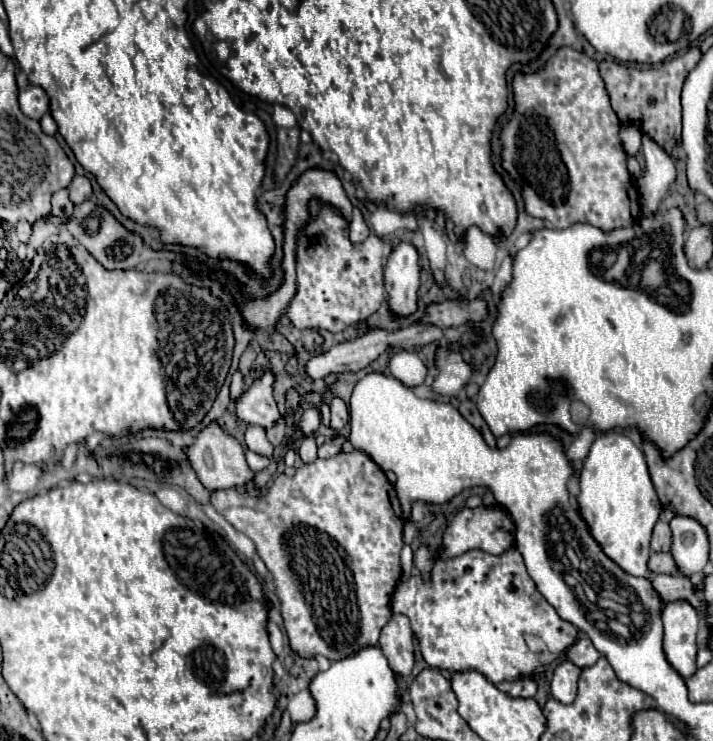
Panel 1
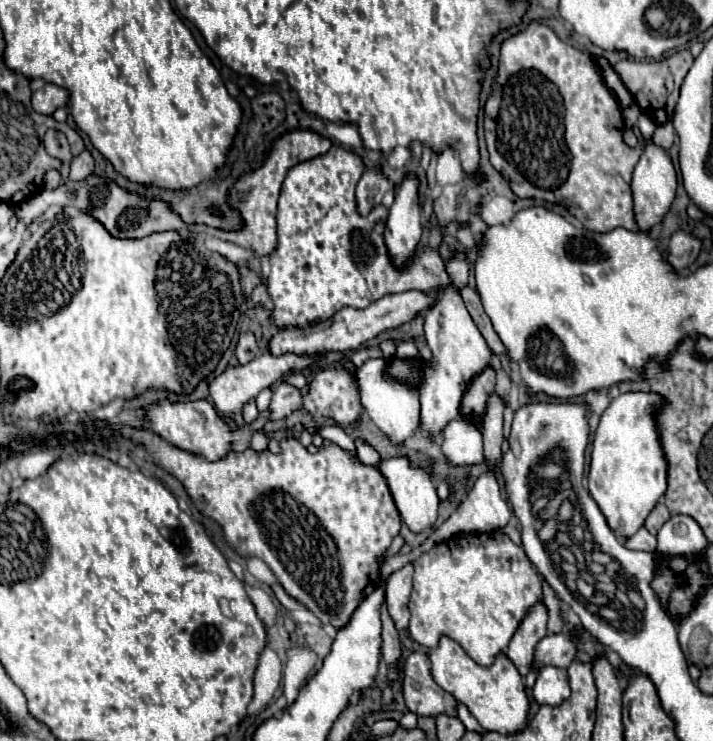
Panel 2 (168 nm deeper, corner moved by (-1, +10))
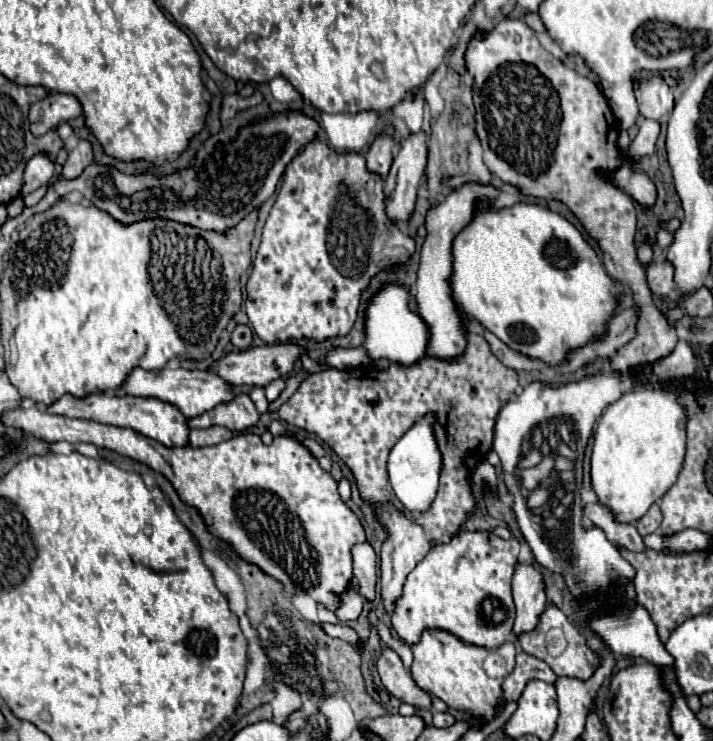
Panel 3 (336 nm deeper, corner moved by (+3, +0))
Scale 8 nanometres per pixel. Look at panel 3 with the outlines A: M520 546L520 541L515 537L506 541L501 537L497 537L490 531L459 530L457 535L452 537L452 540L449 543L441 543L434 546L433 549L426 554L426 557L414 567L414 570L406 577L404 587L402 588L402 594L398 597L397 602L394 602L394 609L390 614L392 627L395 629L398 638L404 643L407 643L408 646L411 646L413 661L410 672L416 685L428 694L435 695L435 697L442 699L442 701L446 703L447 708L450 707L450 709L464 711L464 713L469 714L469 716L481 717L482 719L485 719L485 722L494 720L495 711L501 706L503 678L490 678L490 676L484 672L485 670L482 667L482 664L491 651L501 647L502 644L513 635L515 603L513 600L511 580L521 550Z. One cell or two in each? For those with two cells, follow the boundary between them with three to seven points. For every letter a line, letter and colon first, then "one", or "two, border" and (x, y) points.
A: two, border (411, 646), (426, 628), (441, 628), (468, 643), (491, 650)

